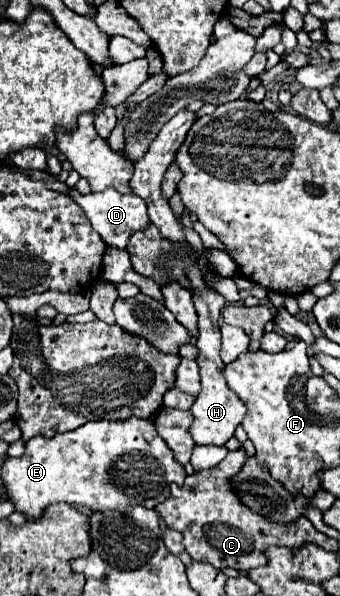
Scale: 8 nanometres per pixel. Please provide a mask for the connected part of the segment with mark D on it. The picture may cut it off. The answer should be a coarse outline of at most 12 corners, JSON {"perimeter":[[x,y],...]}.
{"perimeter":[[108,189],[70,197],[102,241],[124,249],[150,223],[134,193]]}

